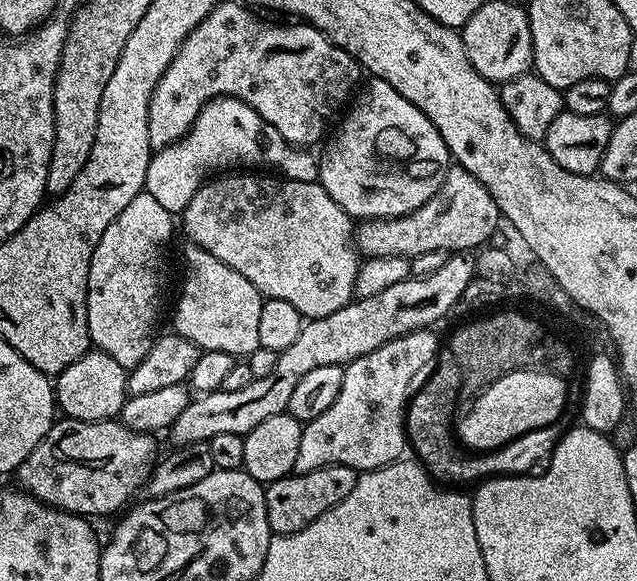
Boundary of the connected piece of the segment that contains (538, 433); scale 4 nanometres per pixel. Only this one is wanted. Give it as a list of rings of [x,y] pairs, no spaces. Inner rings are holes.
[[[446,360],[446,365],[445,362],[438,364],[430,375],[429,381],[422,387],[421,392],[414,395],[405,414],[408,444],[411,449],[417,452],[414,453],[416,460],[425,466],[425,472],[438,482],[452,483],[454,486],[461,487],[464,486],[461,485],[464,481],[480,483],[498,475],[528,474],[538,468],[536,465],[541,460],[542,464],[552,454],[557,442],[567,432],[566,426],[558,423],[535,431],[527,431],[515,440],[506,443],[502,449],[493,449],[490,453],[466,451],[459,444],[455,436],[454,426],[451,424],[454,420],[453,404],[456,403],[457,397],[459,398],[460,388],[461,371],[453,360]],[[449,481],[454,481],[454,483]]]

